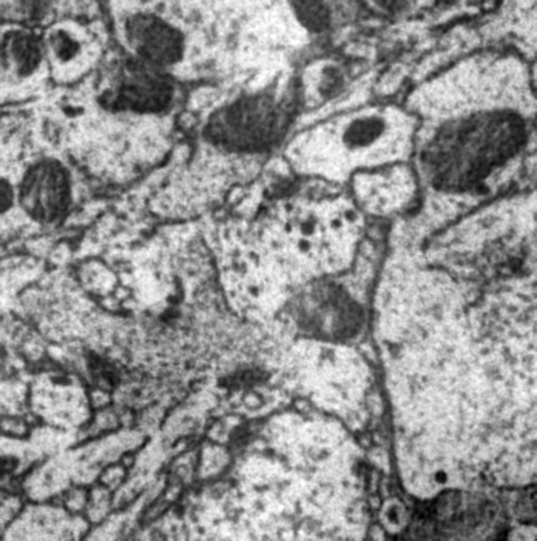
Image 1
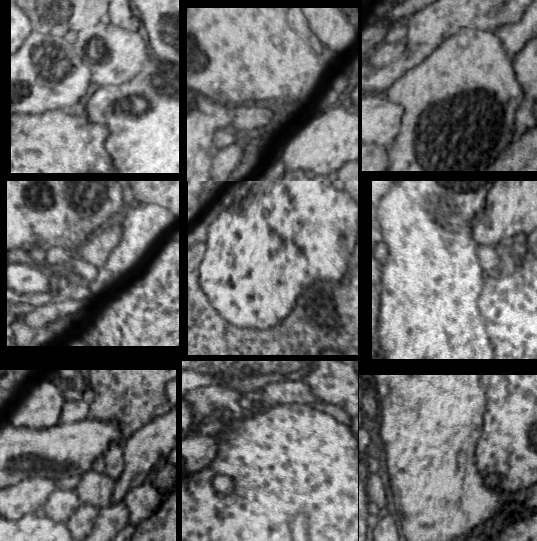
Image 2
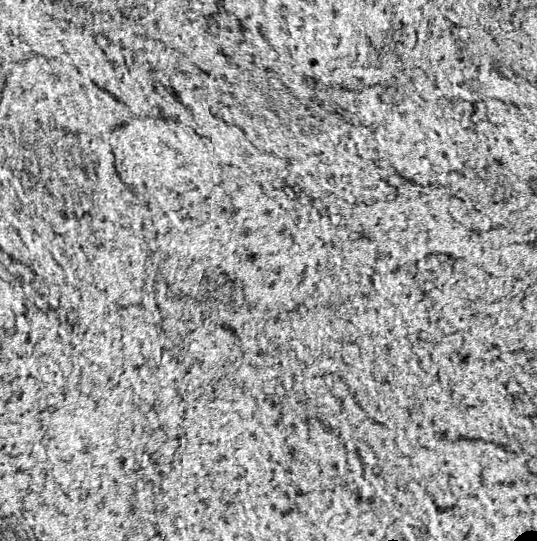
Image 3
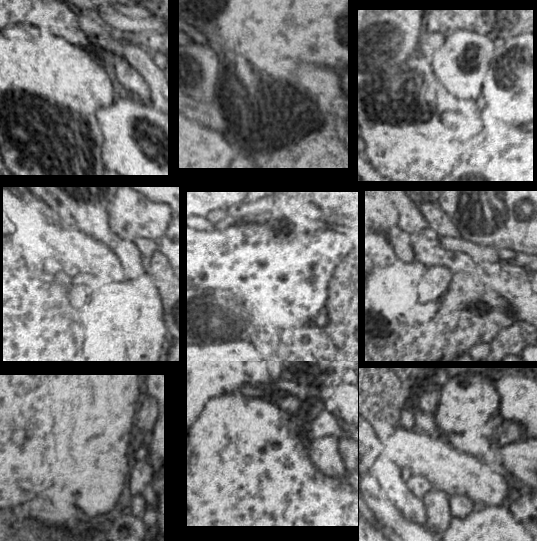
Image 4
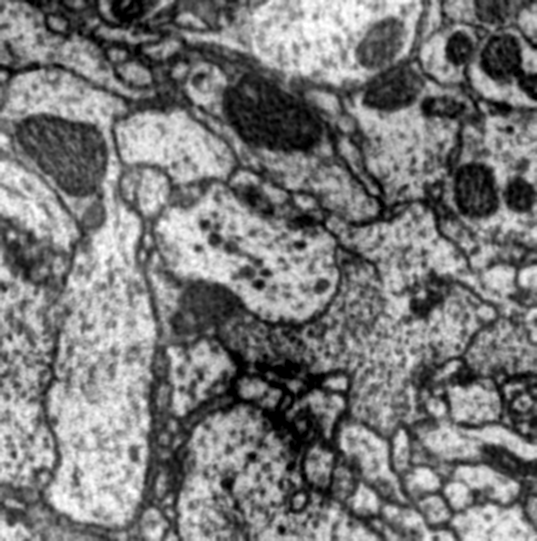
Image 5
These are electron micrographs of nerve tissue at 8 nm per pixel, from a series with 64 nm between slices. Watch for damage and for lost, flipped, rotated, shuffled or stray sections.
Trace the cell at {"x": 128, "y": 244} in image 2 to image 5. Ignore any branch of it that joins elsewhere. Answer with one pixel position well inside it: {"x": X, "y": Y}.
{"x": 409, "y": 250}

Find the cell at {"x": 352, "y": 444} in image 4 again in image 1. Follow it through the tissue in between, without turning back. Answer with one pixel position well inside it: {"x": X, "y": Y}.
{"x": 181, "y": 470}

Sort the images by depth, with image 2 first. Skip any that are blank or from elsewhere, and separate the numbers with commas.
2, 5, 3, 1, 4

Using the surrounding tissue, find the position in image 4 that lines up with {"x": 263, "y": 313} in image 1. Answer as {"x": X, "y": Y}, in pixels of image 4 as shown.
{"x": 281, "y": 323}

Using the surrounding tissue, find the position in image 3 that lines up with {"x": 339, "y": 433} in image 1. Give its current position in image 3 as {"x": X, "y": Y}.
{"x": 194, "y": 417}

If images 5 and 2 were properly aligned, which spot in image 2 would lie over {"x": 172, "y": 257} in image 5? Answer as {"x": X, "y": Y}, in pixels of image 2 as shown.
{"x": 341, "y": 242}

